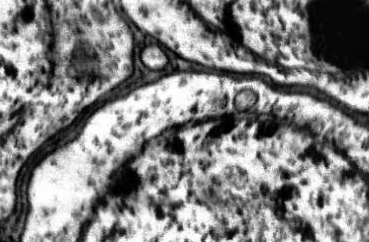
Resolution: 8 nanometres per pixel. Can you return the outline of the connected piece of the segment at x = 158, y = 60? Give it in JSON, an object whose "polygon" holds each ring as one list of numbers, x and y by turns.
{"polygon":[[150,44,140,52,140,58,144,62,144,66,148,66,150,70,162,70,168,64,168,56,162,50,160,44]]}

